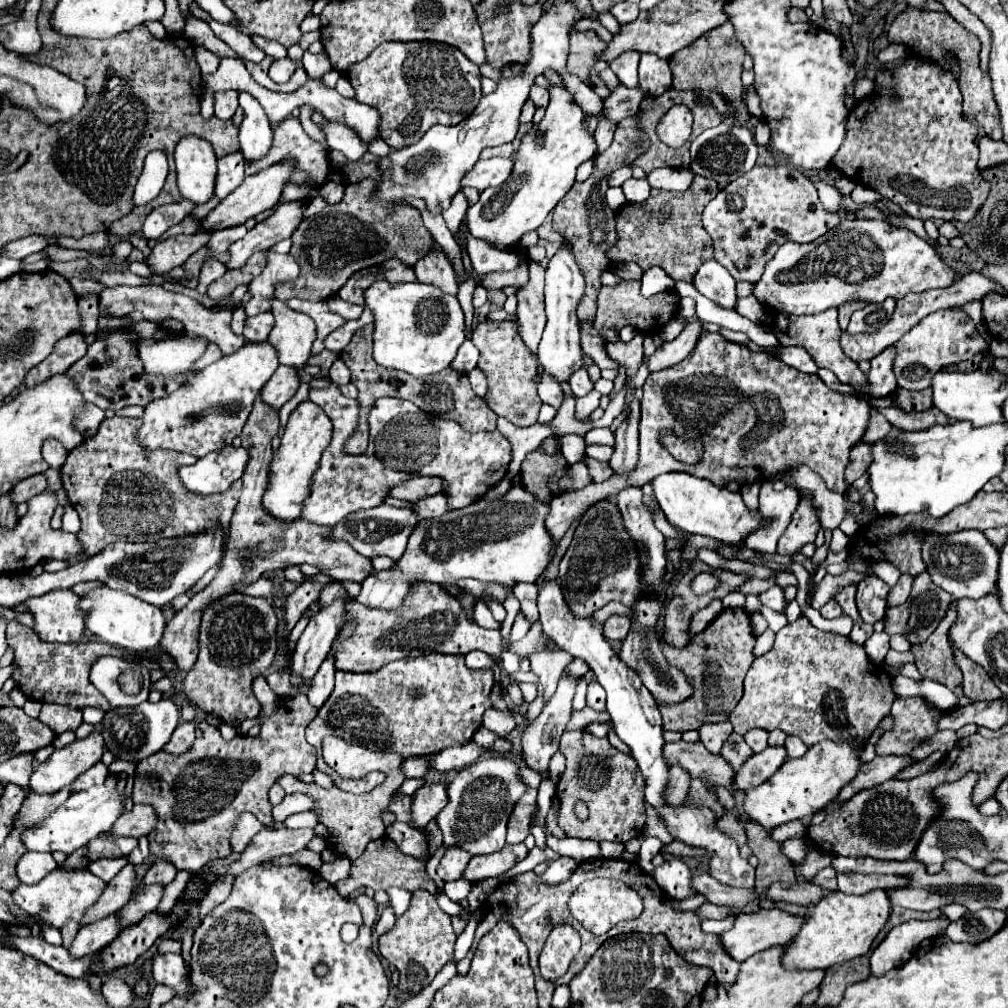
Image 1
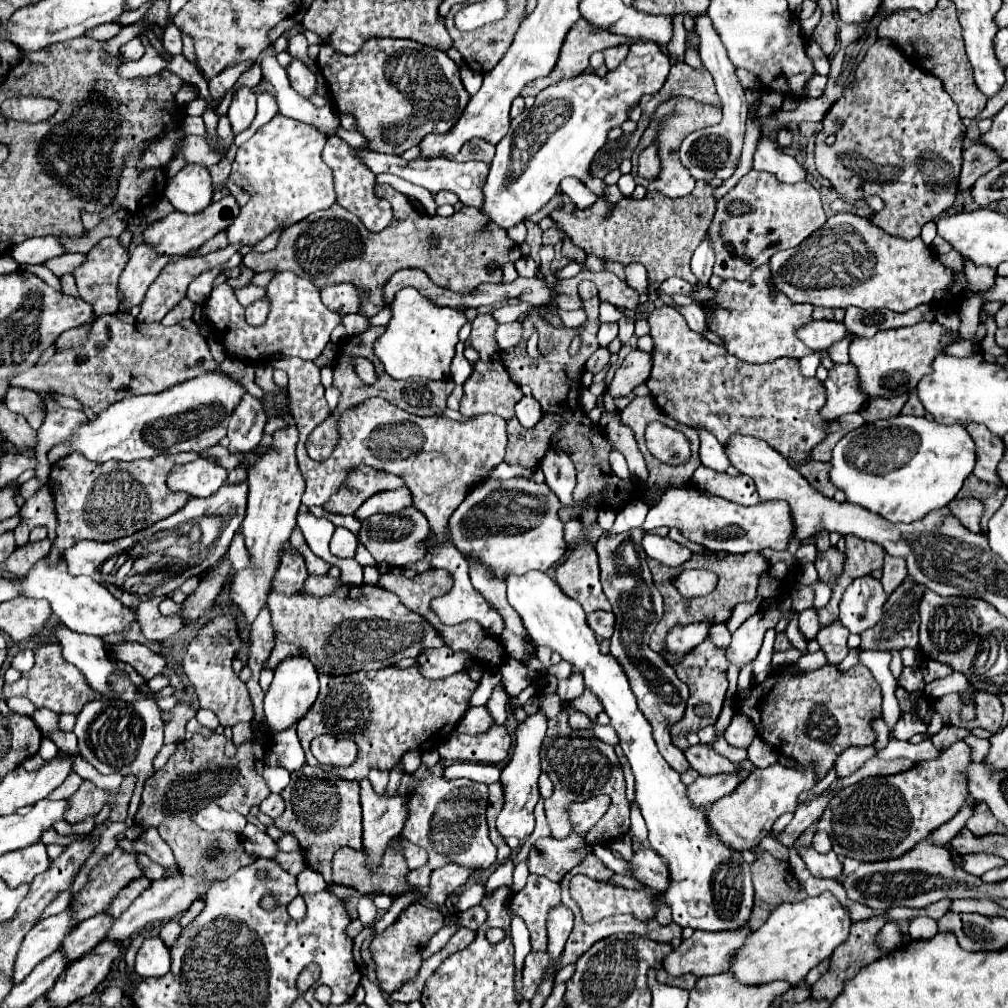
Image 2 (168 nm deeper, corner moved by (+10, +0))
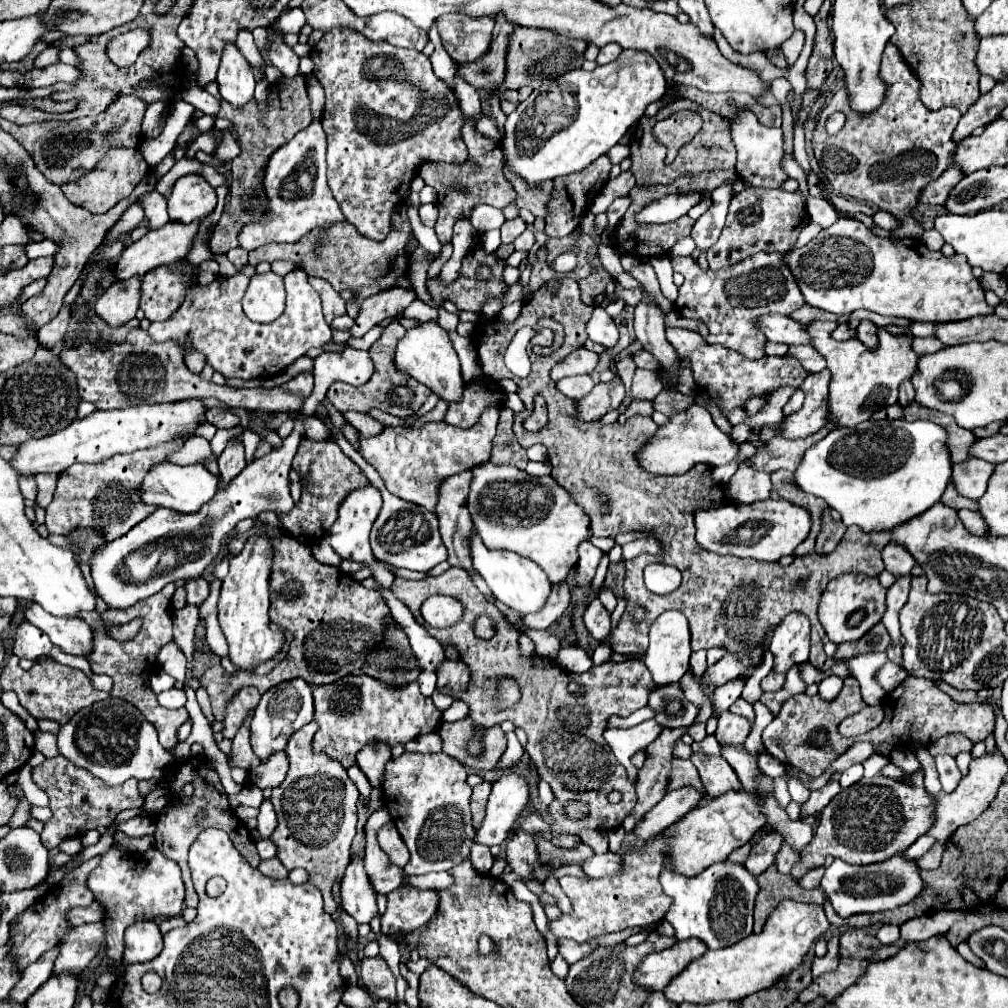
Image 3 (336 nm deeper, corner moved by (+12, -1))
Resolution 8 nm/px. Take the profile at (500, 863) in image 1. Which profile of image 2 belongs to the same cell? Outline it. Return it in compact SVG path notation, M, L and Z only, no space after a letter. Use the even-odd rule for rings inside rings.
M445 865L441 869L435 869L429 877L429 891L421 899L433 905L443 905L451 893L459 891L467 883L467 877L471 873L471 869L461 869L457 865Z

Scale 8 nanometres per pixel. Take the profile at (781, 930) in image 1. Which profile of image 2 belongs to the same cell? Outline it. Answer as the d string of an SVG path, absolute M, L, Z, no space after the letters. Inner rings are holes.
M743 927L737 933L709 933L709 931L695 931L689 939L683 939L681 945L677 949L673 949L665 959L663 959L663 969L673 975L673 977L681 977L681 975L695 975L695 977L707 977L707 975L715 975L721 973L721 969L725 969L725 961L729 961L729 953L735 953L743 943L745 937L749 937L749 929Z

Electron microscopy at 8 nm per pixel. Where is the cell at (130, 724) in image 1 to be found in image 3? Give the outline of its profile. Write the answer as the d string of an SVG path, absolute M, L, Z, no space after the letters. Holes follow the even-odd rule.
M107 698L79 710L65 726L61 726L57 738L61 756L75 766L89 770L109 786L123 784L129 778L159 780L173 762L173 756L159 744L157 730L135 706L131 706L131 702L123 702L123 698Z

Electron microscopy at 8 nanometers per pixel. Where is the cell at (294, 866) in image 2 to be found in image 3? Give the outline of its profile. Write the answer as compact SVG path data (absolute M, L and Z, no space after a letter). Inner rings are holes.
M279 858L261 860L259 872L265 874L265 876L269 876L269 878L287 878L287 874L289 874L289 870L279 862Z

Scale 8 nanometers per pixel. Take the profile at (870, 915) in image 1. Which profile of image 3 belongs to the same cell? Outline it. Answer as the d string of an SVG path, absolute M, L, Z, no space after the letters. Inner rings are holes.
M783 900L767 918L759 934L751 934L739 940L735 946L723 950L709 950L701 958L693 960L687 970L683 970L665 988L665 996L671 1002L693 1002L707 1004L717 1000L739 1000L753 992L773 986L779 978L787 978L795 966L799 966L809 952L809 948L831 930L825 912L817 904L801 904L793 900Z

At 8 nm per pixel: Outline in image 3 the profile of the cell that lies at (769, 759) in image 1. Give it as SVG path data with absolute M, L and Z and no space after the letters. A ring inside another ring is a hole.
M683 786L677 790L671 790L665 794L665 798L637 824L635 834L641 840L649 840L667 826L679 822L687 812L691 812L695 806L699 806L705 800L705 794L693 786Z

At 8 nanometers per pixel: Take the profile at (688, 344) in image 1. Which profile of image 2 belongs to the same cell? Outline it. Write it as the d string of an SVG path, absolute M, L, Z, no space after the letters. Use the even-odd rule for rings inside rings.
M633 349L625 361L621 363L621 367L617 369L613 381L607 385L607 393L615 399L615 397L625 397L629 395L637 385L645 383L649 377L649 369L653 363L653 355Z

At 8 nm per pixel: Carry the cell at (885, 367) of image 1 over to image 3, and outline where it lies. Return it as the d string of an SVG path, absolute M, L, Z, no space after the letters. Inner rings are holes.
M821 370L805 378L801 386L805 392L805 402L801 410L789 414L783 420L783 428L781 428L783 438L789 438L789 440L805 438L827 424L829 382L831 382L829 370Z

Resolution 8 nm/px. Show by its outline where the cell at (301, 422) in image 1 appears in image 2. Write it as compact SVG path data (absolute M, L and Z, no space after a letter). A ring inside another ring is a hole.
M287 427L285 431L277 431L273 435L273 449L263 455L245 453L245 457L229 457L229 451L223 445L213 445L209 449L203 449L199 455L211 459L213 463L225 467L231 471L237 467L239 461L247 459L251 463L247 473L249 483L249 503L247 503L247 515L241 525L241 533L245 537L245 547L251 557L249 569L235 571L229 581L229 603L231 607L237 607L239 615L243 617L245 625L251 625L259 611L265 607L267 597L273 587L273 577L279 565L281 551L285 543L289 541L289 535L293 531L295 517L299 513L301 505L301 493L305 491L305 481L301 477L301 471L297 469L295 459L295 445L297 445L297 429Z

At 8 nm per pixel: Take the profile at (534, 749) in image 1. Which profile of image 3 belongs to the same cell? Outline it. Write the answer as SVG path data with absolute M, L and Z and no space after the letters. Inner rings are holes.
M517 772L503 774L491 790L487 802L487 814L481 828L475 834L475 842L485 846L503 844L511 838L515 822L527 810L529 804L529 782Z

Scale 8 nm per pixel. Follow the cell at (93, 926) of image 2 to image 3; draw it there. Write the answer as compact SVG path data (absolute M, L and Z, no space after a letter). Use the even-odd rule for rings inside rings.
M59 946L47 950L47 954L43 954L37 962L27 966L27 970L23 970L21 980L11 990L9 998L17 1000L17 1002L25 1002L43 982L47 982L47 978L53 976L51 970L55 968L55 954L59 954Z

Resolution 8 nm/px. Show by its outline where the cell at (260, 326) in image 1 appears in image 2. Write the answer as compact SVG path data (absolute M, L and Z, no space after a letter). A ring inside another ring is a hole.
M263 297L255 303L251 303L247 309L245 309L245 315L247 315L247 323L249 325L261 325L265 323L267 315L269 315L269 299Z

